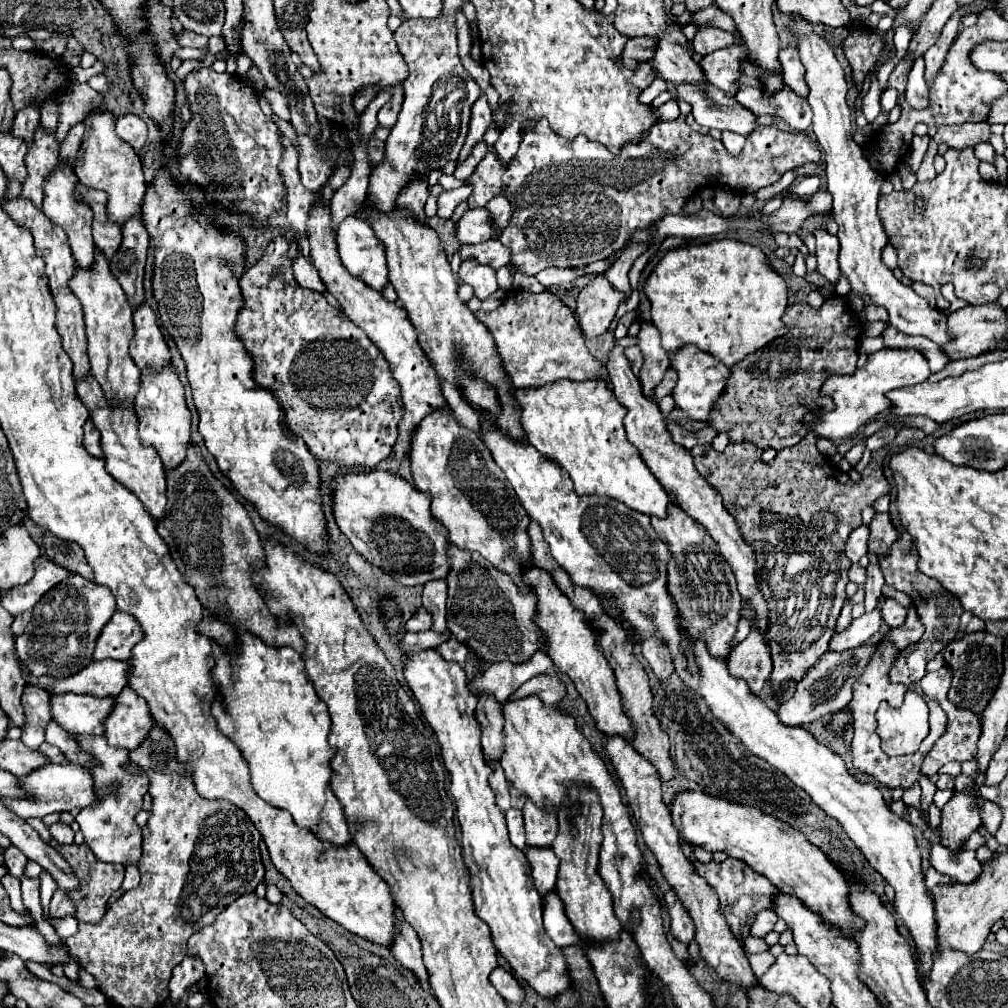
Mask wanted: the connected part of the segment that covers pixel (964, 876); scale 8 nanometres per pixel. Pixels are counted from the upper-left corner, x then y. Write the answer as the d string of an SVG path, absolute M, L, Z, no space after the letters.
M931 841L929 863L939 873L945 873L951 879L961 881L961 883L975 881L977 873L981 873L981 863L977 861L975 851L951 853L951 849L947 849L945 845L941 845L939 841Z

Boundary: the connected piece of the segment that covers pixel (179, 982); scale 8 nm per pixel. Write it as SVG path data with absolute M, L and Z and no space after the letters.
M185 957L185 959L175 967L175 971L173 971L173 979L171 979L171 983L169 983L169 991L171 991L169 999L171 999L173 1003L177 1003L177 1001L183 997L185 989L187 989L191 983L199 981L203 975L205 975L203 961L201 961L199 957Z

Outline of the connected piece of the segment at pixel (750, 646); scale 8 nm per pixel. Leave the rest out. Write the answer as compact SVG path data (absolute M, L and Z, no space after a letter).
M743 607L741 617L745 617L751 623L751 633L729 653L729 671L735 677L745 677L749 689L761 695L771 675L771 653L763 641L761 629L755 623L755 611Z

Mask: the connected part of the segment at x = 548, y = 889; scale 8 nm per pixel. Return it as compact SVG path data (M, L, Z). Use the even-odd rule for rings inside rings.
M527 849L525 853L531 863L531 877L535 883L535 889L541 897L547 897L555 891L557 873L559 873L559 861L551 849Z

